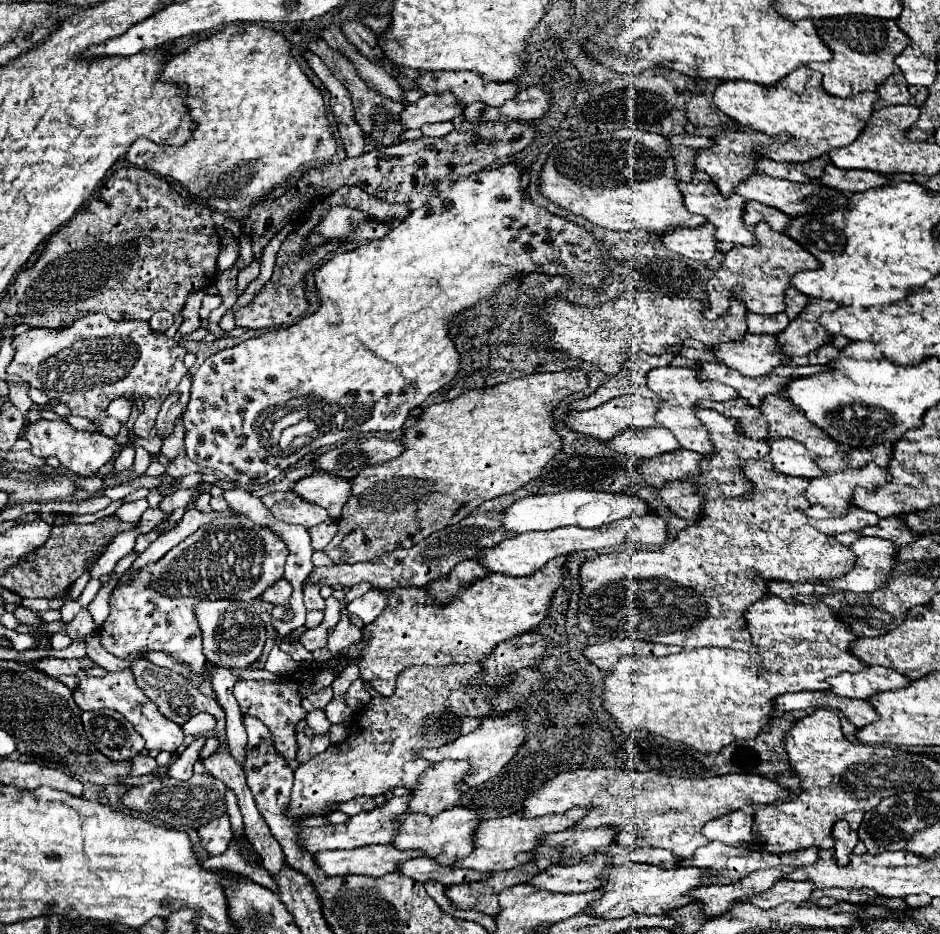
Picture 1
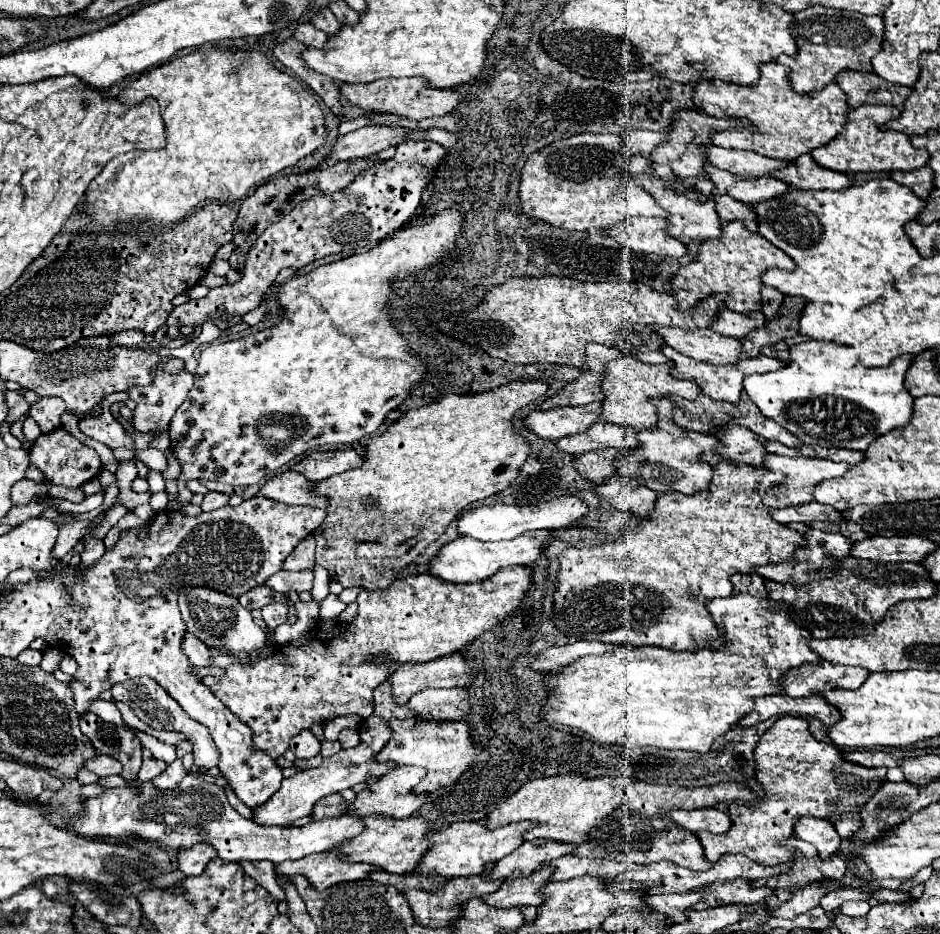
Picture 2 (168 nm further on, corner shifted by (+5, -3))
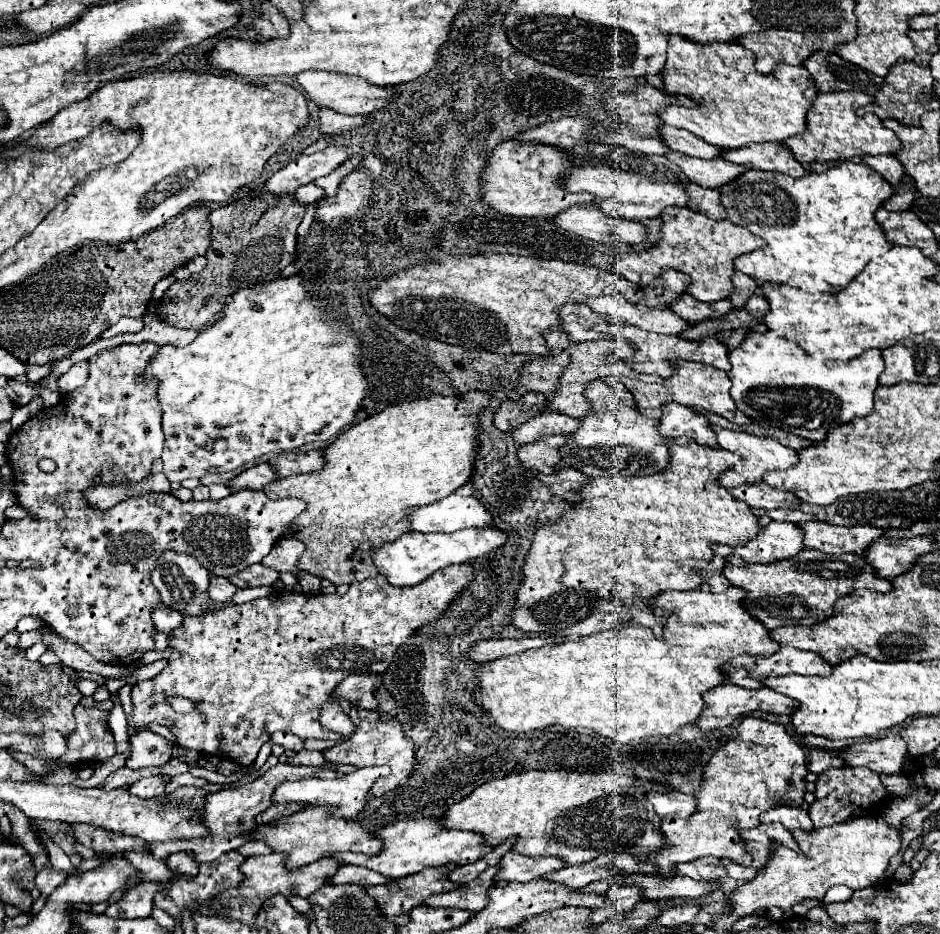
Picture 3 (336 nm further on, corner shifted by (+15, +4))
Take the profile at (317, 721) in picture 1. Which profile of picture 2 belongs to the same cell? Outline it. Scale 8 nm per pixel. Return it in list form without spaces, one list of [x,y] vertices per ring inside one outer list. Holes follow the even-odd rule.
[[[300,732],[292,742],[290,750],[296,754],[296,758],[314,758],[320,754],[320,742],[312,732]]]

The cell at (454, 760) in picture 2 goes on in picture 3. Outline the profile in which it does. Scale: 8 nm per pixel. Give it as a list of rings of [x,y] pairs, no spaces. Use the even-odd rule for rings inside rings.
[[[364,709],[364,713],[360,713],[360,727],[356,729],[356,733],[344,741],[344,743],[338,743],[330,749],[324,751],[324,757],[326,761],[332,761],[334,765],[342,765],[342,763],[348,763],[348,765],[358,765],[358,767],[372,767],[372,765],[390,765],[390,775],[388,777],[380,777],[380,781],[376,781],[376,785],[372,787],[372,795],[374,797],[380,797],[384,795],[386,791],[394,789],[396,785],[402,783],[404,777],[412,775],[416,771],[416,765],[420,765],[420,761],[416,759],[416,749],[414,749],[414,741],[404,733],[400,721],[396,719],[388,719],[388,721],[382,721],[380,719],[380,713],[378,711],[368,711]]]

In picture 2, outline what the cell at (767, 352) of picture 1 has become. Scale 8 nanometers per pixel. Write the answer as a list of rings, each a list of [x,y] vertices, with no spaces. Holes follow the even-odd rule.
[[[652,328],[662,340],[678,350],[680,354],[686,354],[694,360],[710,362],[710,364],[734,364],[740,360],[740,348],[742,342],[730,336],[720,336],[712,332],[710,328],[702,330],[684,330],[684,328]]]

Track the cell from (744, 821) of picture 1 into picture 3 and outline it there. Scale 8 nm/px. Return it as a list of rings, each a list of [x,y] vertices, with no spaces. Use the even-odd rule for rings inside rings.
[[[668,789],[666,793],[648,793],[648,801],[654,805],[656,813],[660,817],[666,817],[666,815],[674,815],[674,817],[690,817],[692,813],[698,811],[698,803],[696,803],[696,797],[692,795],[684,795],[676,789]]]

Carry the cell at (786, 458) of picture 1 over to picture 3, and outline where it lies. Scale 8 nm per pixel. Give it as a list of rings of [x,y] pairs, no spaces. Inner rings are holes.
[[[668,403],[662,411],[664,415],[660,419],[660,431],[664,433],[664,437],[690,437],[700,445],[714,449],[720,447],[710,421],[700,411],[680,403]]]

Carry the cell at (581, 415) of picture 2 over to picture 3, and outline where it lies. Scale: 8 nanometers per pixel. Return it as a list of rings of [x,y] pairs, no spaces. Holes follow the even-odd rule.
[[[526,393],[520,401],[504,401],[494,415],[494,425],[500,431],[510,431],[544,411],[552,411],[548,399],[542,393]]]

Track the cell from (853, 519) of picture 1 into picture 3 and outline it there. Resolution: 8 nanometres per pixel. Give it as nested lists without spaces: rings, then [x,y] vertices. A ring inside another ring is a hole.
[[[760,483],[760,485],[740,485],[740,487],[728,489],[728,491],[732,491],[732,495],[740,497],[742,501],[746,501],[754,509],[772,511],[772,509],[786,509],[786,507],[792,507],[794,503],[796,505],[800,503],[800,499],[794,493],[772,489],[766,483]]]

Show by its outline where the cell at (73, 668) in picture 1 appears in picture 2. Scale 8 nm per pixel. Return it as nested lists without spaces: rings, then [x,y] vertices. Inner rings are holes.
[[[32,648],[24,650],[24,652],[18,656],[18,662],[20,662],[20,664],[26,664],[26,666],[38,666],[40,660],[42,660],[42,654],[40,654],[38,650],[32,650]]]

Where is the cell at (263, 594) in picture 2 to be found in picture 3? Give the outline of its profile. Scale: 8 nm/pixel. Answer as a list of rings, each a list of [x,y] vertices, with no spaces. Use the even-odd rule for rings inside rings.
[[[212,577],[212,585],[208,589],[208,595],[216,601],[216,603],[230,603],[234,593],[238,591],[240,587],[232,585],[228,579],[220,579],[220,577]]]

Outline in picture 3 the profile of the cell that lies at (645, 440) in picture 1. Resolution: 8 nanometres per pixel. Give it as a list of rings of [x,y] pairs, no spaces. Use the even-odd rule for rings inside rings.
[[[546,411],[538,417],[534,417],[532,421],[520,425],[518,429],[512,429],[510,435],[518,443],[534,443],[534,441],[540,441],[548,435],[572,435],[580,429],[580,425],[582,425],[580,419]]]

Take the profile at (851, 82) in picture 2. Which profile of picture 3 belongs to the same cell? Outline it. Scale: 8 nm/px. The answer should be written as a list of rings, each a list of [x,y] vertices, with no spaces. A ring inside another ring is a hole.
[[[814,53],[812,57],[808,57],[806,69],[814,77],[818,91],[822,93],[862,91],[868,95],[876,95],[884,85],[882,77],[860,69],[858,65],[842,59],[836,53]]]

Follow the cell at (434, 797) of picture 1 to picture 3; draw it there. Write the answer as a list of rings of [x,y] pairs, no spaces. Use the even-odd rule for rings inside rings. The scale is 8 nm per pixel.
[[[376,765],[376,767],[362,767],[350,775],[344,777],[336,777],[336,779],[308,779],[308,781],[288,781],[284,785],[280,785],[274,793],[274,803],[302,803],[302,805],[328,805],[334,807],[338,817],[356,817],[358,813],[362,813],[368,803],[370,803],[370,789],[376,783],[378,777],[388,775],[390,769],[388,765]]]

